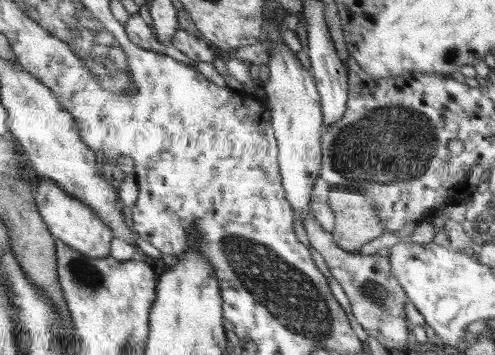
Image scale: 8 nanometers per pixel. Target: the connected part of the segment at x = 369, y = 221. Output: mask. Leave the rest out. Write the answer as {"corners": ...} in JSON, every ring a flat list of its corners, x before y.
{"corners":[[332,187,329,205,335,217,330,232,344,251,358,252,362,245,386,232,376,215,374,200,352,187]]}

